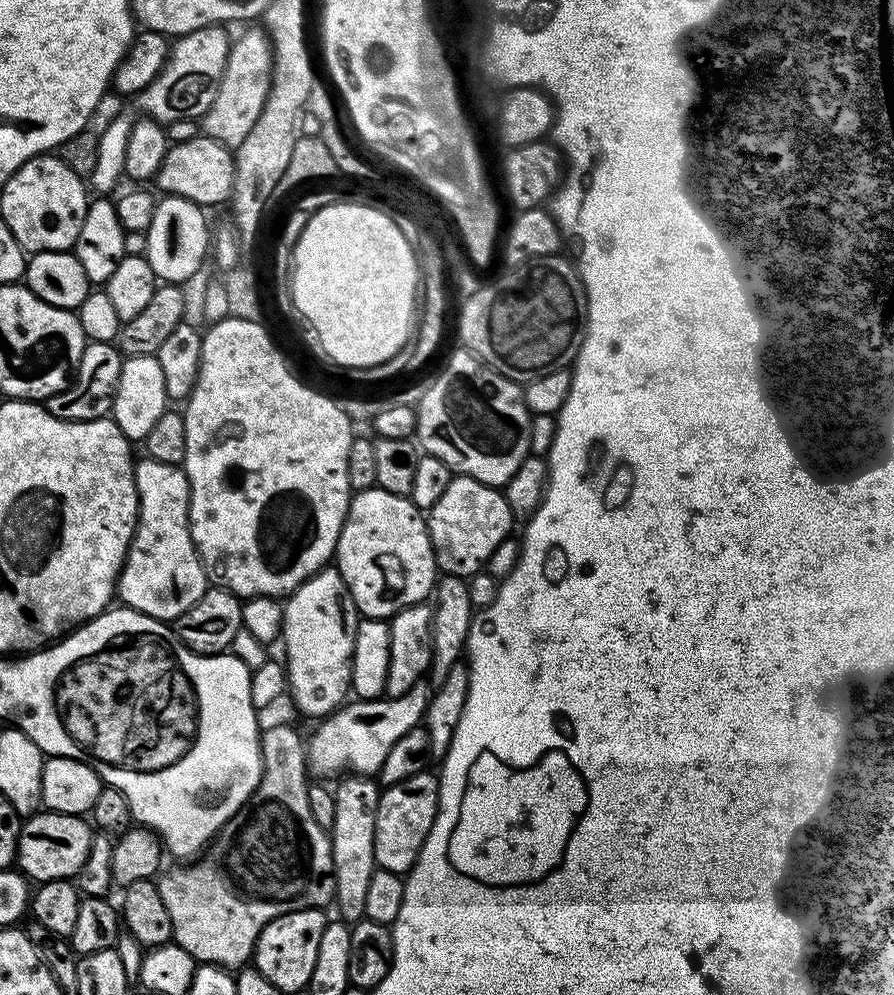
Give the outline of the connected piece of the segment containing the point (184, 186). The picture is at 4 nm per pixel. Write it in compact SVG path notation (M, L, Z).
M201 134L181 144L172 144L164 167L154 181L161 193L181 196L190 202L211 210L215 204L227 205L232 199L234 178L236 177L236 157L233 149L220 144L214 138Z

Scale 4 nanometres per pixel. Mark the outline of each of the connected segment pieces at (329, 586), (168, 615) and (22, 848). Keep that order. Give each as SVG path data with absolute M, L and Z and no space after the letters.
M335 566L315 572L287 597L282 645L288 655L286 667L290 697L302 715L327 718L349 699L357 623L356 604Z
M144 458L144 461L136 464L136 489L140 499L140 517L136 519L136 532L132 535L132 544L124 557L124 567L120 570L114 592L123 607L153 616L155 620L174 622L182 613L190 610L190 606L199 602L210 587L188 529L188 475L184 473L183 467Z
M41 810L20 825L16 855L19 871L32 882L76 878L90 854L93 835L87 819Z

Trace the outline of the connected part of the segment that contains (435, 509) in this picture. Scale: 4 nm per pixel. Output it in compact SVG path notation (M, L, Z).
M453 475L450 486L446 486L446 494L434 502L432 508L427 509L426 519L428 521L428 533L432 549L436 555L436 567L441 573L450 576L462 576L472 578L476 571L487 565L490 554L498 550L503 540L509 539L514 519L511 508L508 505L505 493L498 488L491 488L488 484L478 482L469 476Z

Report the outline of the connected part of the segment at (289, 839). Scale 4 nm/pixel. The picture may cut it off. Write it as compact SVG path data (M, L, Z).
M272 724L269 728L267 725L260 733L260 754L264 758L264 773L260 775L260 781L254 790L254 794L220 827L207 855L189 863L192 864L189 868L172 868L168 873L165 871L158 880L161 898L166 904L166 911L170 914L170 922L172 923L171 939L180 944L182 950L189 952L201 965L216 965L217 968L225 970L243 969L253 959L258 934L262 934L264 927L270 922L274 922L274 918L278 918L287 912L297 912L307 908L327 909L327 904L331 905L333 903L336 894L332 837L329 829L318 826L318 822L314 822L314 814L310 810L310 798L308 797L310 769L308 767L305 737L300 737L299 730L291 728L288 724Z

